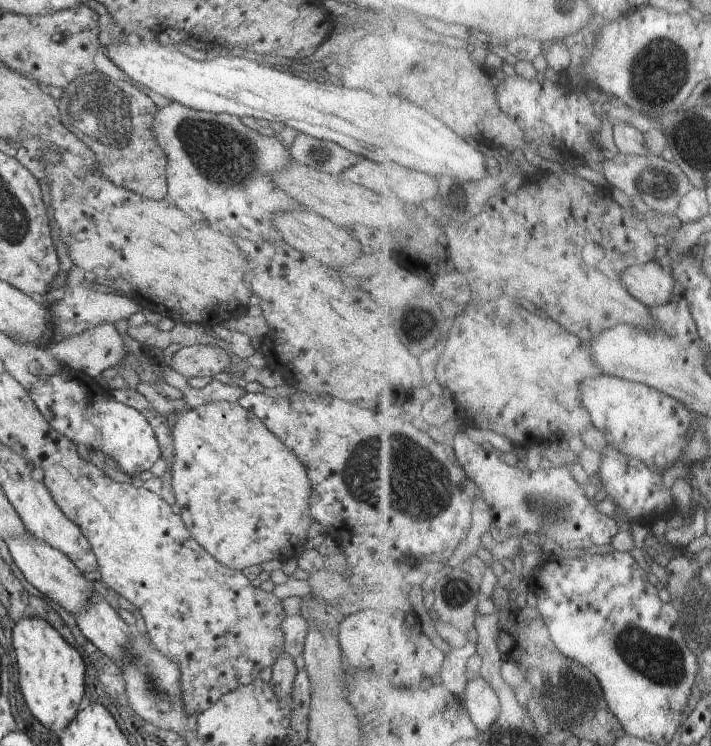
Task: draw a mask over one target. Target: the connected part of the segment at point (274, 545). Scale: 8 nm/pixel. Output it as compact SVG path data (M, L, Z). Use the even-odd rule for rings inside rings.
M212 402L184 411L172 421L174 458L171 485L188 532L215 560L243 571L270 560L297 558L312 524L311 487L301 461L238 402Z

